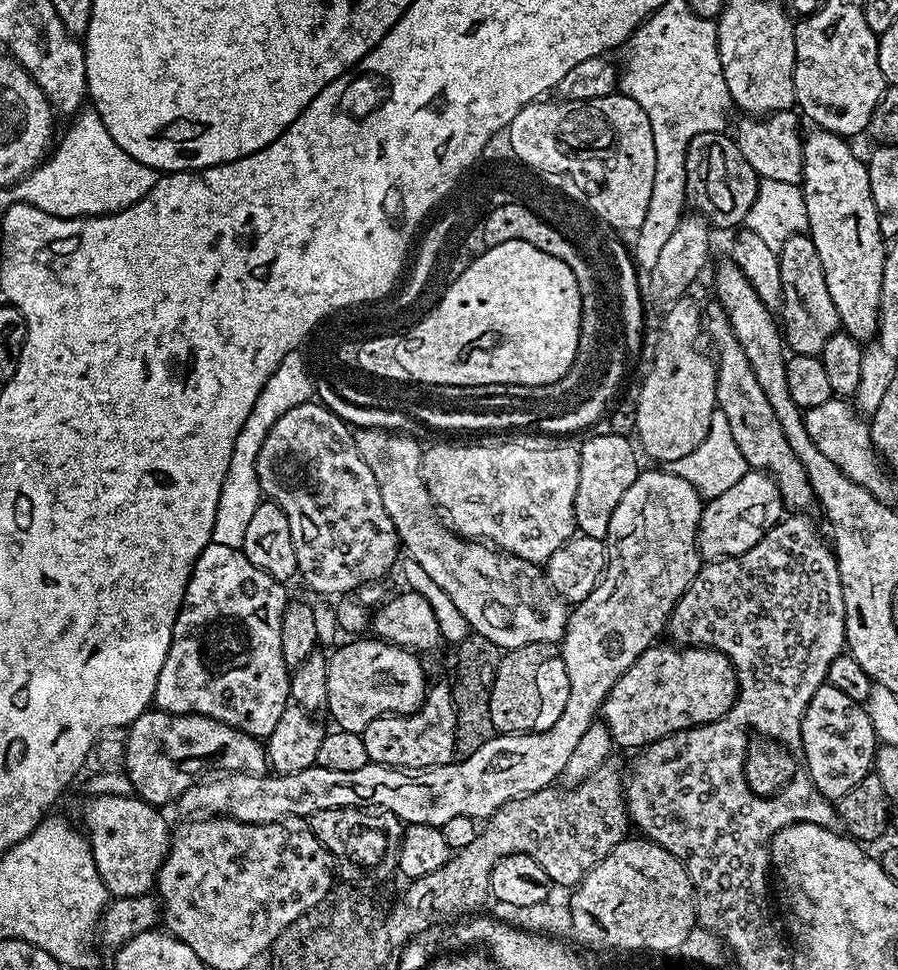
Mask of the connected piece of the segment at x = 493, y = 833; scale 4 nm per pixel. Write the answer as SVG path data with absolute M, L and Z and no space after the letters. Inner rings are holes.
M604 764L581 784L549 786L502 805L483 821L482 830L477 831L473 841L459 849L446 866L407 885L404 897L391 905L396 916L387 913L388 928L384 928L384 932L388 932L388 944L392 944L396 934L398 950L398 942L404 943L406 936L412 936L416 924L426 925L426 916L430 916L433 924L438 918L467 917L483 909L484 899L490 896L491 871L507 855L534 858L546 870L553 885L579 884L595 864L602 862L602 858L629 835L630 819L624 803L622 772L614 764Z

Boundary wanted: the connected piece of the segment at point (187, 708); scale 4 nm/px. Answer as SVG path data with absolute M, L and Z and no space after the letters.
M208 544L194 562L186 586L186 594L182 598L180 613L172 627L170 650L166 654L166 662L162 662L162 674L158 674L158 686L154 697L155 707L159 711L169 712L175 716L191 712L196 716L209 716L218 722L226 722L226 726L237 728L250 736L267 738L274 730L274 726L278 726L278 718L282 718L290 700L290 670L284 665L282 658L282 614L284 607L290 603L290 595L288 596L284 588L287 587L270 574L266 574L266 570L258 570L258 566L254 566L254 562L250 562L250 558L246 558L246 554L241 549L221 544Z

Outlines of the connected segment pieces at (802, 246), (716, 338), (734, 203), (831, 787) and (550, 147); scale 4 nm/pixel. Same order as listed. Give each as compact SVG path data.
M801 234L790 238L778 250L780 257L780 277L782 278L782 335L785 345L795 355L810 354L819 356L826 338L841 331L838 310L834 310L834 301L830 299L830 290L826 290L826 274L822 274L822 262L818 259L818 250L814 250L811 236Z
M715 302L705 303L702 308L702 328L707 335L708 332L712 335L712 344L716 347L716 407L726 416L735 445L741 450L747 467L757 472L767 472L789 509L807 509L804 507L813 503L814 495L808 484L806 470L802 468L802 462L798 462L798 454L790 450L790 442L786 442L782 434L782 426L774 415L774 409L766 394L762 394L762 386L758 386L758 378L754 378L750 362L746 362L746 354L742 354L738 338L734 338L726 310L722 310L722 306Z
M712 132L700 133L697 137L692 138L689 148L686 150L685 168L687 203L691 207L693 204L697 208L693 209L707 220L713 229L732 228L731 230L736 230L743 225L740 224L743 220L745 223L749 219L761 179L757 176L754 166L750 166L750 162L746 162L746 158L742 158L742 150L738 150L736 141L731 135L724 132Z
M826 682L818 690L814 690L814 698L810 698L804 711L802 746L804 765L808 767L814 786L827 800L835 802L842 798L842 794L850 794L853 786L862 782L862 778L866 778L873 771L878 741L874 734L874 726L870 726L867 707L864 704L856 704L854 698L842 694L842 690L834 690L834 686Z
M613 94L589 100L534 100L514 114L506 129L507 136L508 144L516 155L513 157L524 168L531 169L549 186L583 206L596 220L613 230L637 230L642 226L654 185L655 148L650 118L633 98Z

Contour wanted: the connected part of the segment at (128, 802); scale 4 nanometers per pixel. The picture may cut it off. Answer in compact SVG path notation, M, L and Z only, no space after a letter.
M103 794L104 796L92 796L84 805L80 808L80 816L84 819L84 825L82 825L83 831L86 833L86 839L90 850L94 854L94 866L98 866L98 874L102 878L102 882L106 886L109 897L121 897L121 896L140 896L146 895L153 891L156 883L156 875L160 872L162 862L166 858L168 853L168 845L170 843L170 824L168 828L168 820L163 816L161 809L155 804L147 804L145 800L141 800L139 796L135 794L129 794L126 796L113 796L111 794Z

